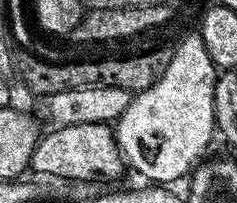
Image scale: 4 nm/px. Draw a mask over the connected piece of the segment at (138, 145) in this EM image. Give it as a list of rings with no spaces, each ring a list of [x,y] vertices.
[[[198,34],[188,36],[180,45],[172,48],[172,57],[170,58],[170,66],[166,66],[164,76],[158,78],[158,82],[154,82],[154,86],[150,86],[145,92],[137,92],[133,95],[130,106],[126,106],[126,110],[114,122],[114,131],[116,133],[116,144],[120,147],[120,153],[124,155],[124,163],[129,169],[132,168],[140,176],[145,176],[145,181],[151,182],[156,186],[172,186],[175,180],[180,180],[189,175],[205,159],[204,151],[208,148],[208,143],[212,140],[212,134],[217,131],[216,120],[214,114],[214,86],[218,75],[218,70],[214,66],[214,62],[210,62],[210,54],[206,54],[206,42],[202,42],[202,38]]]

